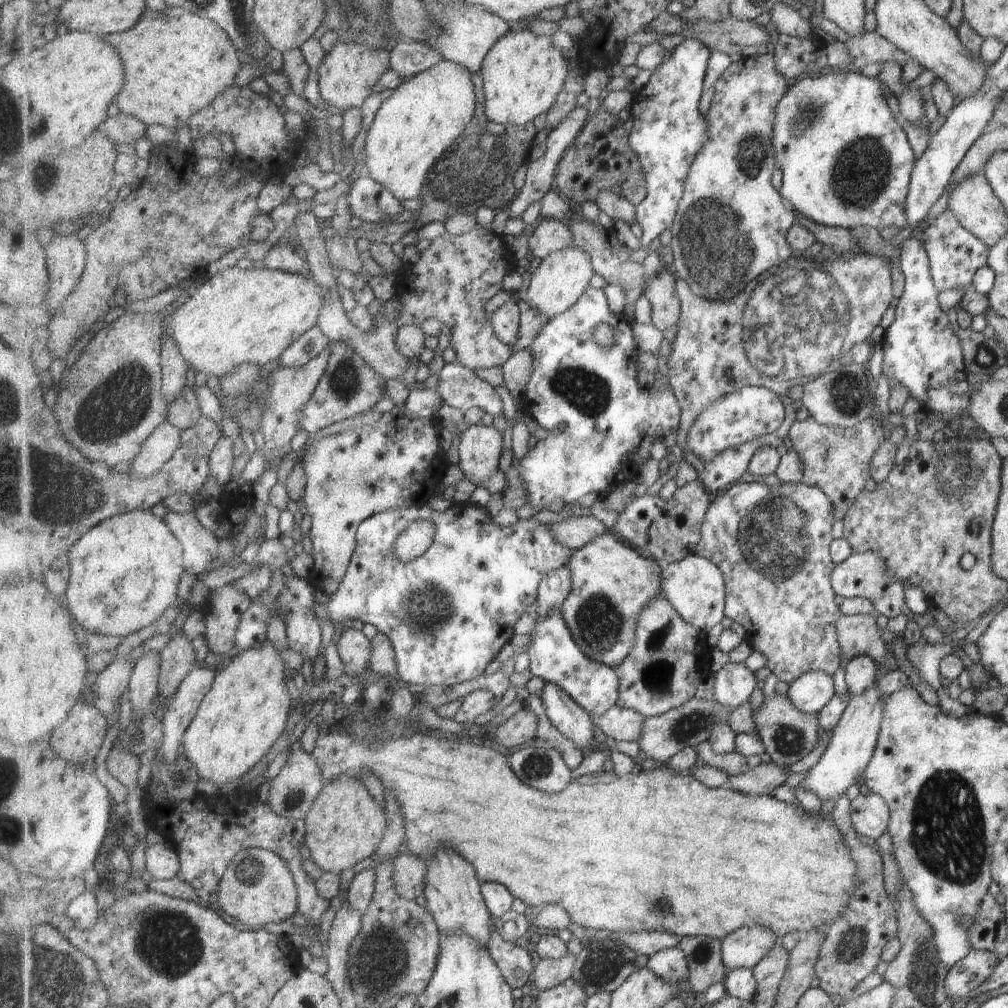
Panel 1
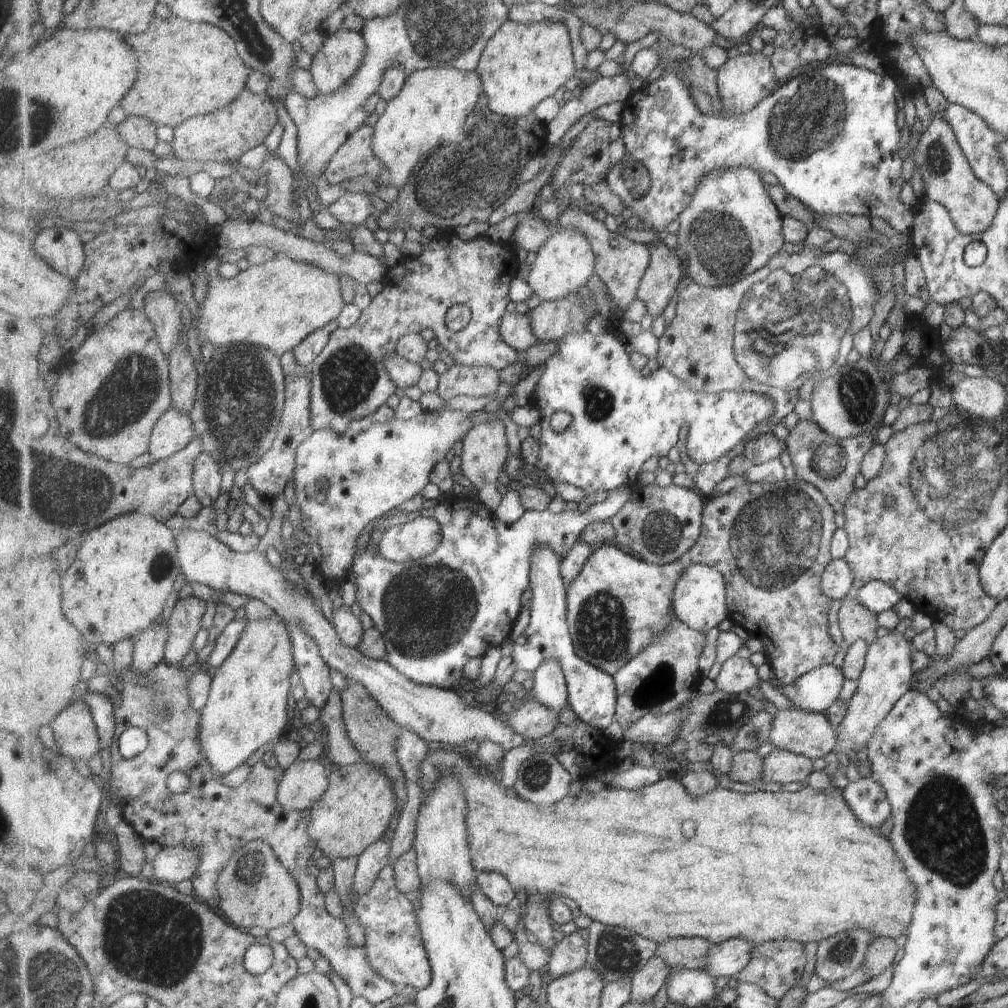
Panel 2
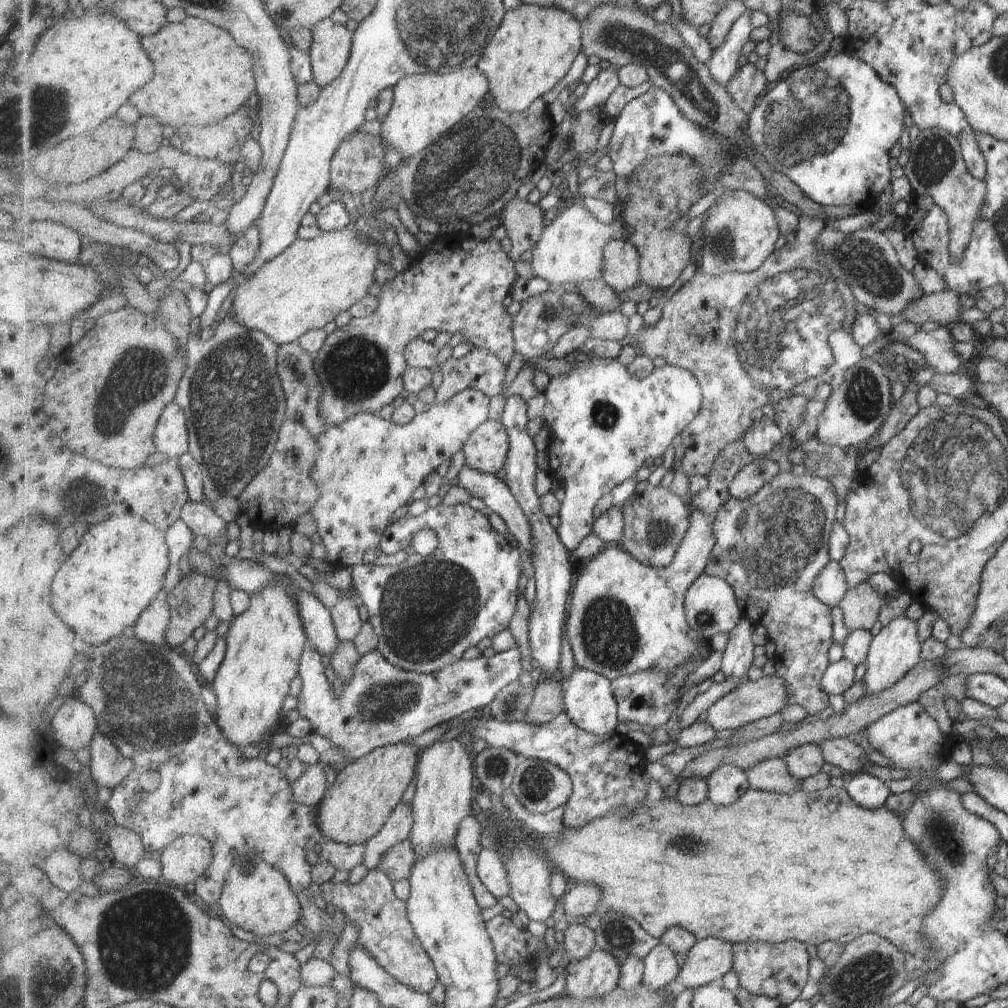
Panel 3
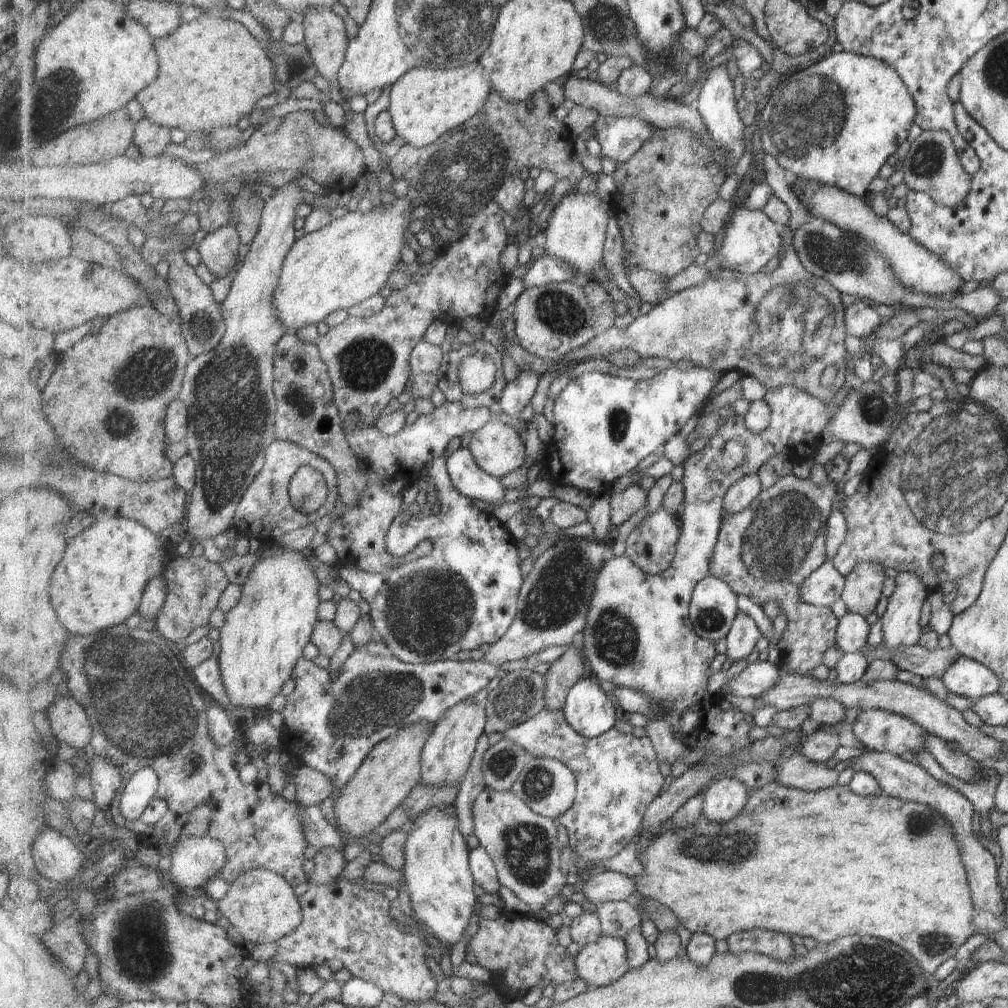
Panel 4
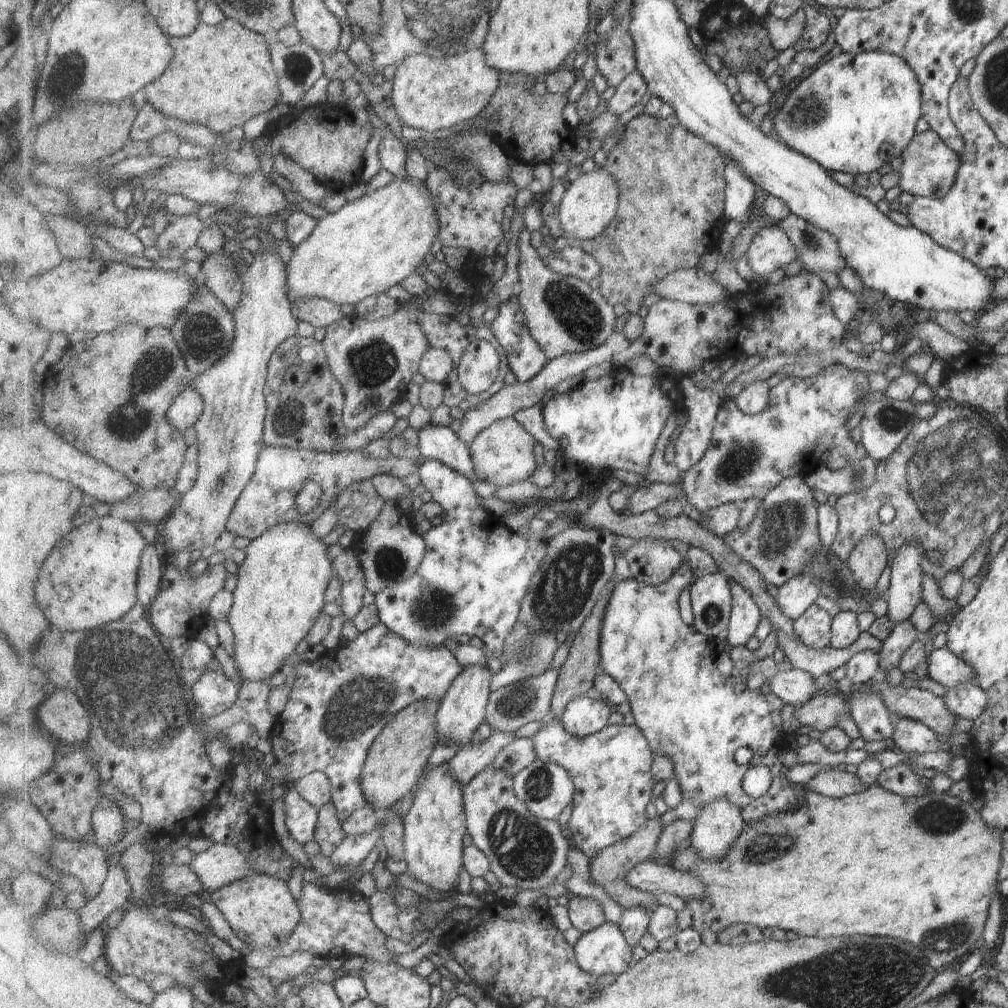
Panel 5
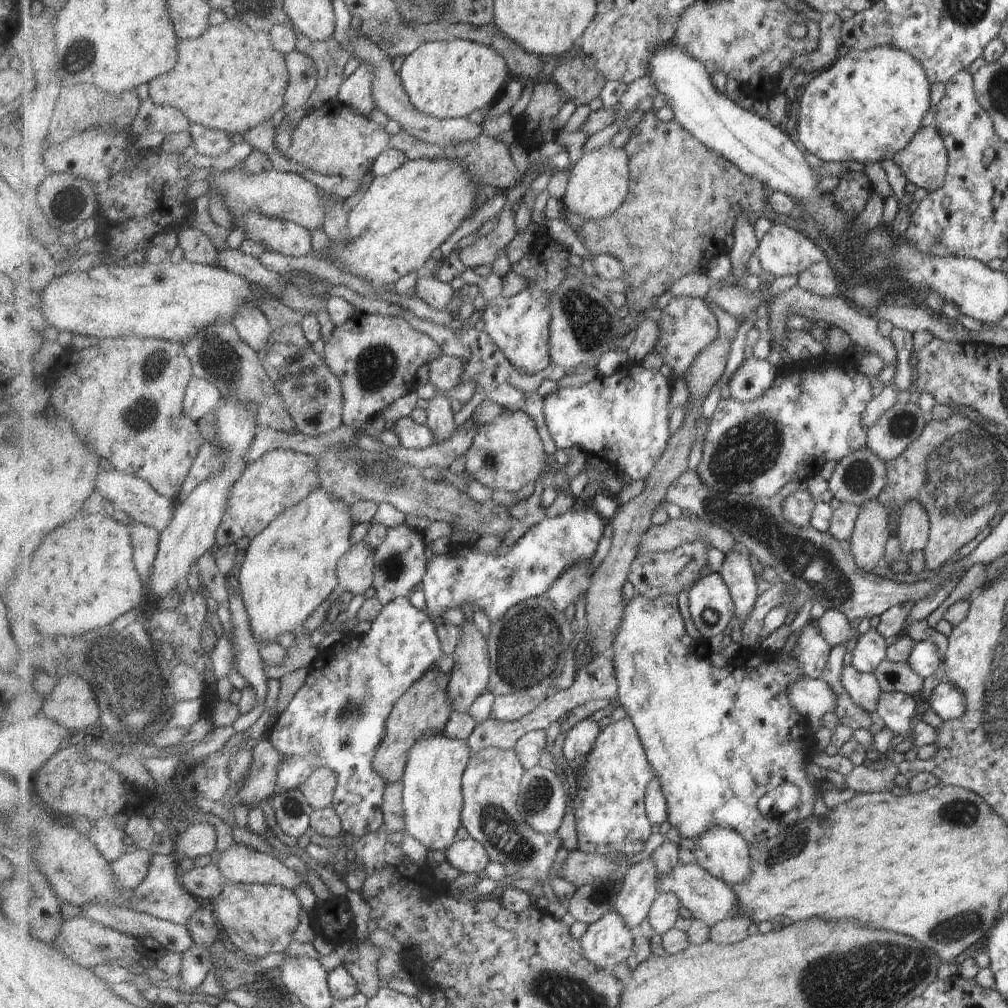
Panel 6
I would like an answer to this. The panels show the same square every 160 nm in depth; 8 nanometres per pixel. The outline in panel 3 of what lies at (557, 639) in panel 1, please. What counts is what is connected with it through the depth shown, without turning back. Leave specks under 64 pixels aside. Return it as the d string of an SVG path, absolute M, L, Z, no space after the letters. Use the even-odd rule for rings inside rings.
M465 464L458 475L460 486L480 500L499 515L508 526L514 543L528 550L531 560L534 558L534 535L532 526L517 502L505 480L496 475L479 472ZM309 645L300 661L302 690L295 709L299 716L310 722L311 732L328 738L342 749L346 764L375 749L421 736L435 726L453 721L467 710L490 705L500 690L519 681L523 672L518 647L489 658L480 656L473 661L457 661L434 673L403 670L391 664L377 648L361 657L354 679L343 682L342 695L335 697L333 685L327 683L323 669L320 652ZM575 667L574 672L567 679L565 706L566 713L579 728L587 732L604 735L613 732L619 724L618 702L614 697L614 690L611 686L612 681L605 676Z

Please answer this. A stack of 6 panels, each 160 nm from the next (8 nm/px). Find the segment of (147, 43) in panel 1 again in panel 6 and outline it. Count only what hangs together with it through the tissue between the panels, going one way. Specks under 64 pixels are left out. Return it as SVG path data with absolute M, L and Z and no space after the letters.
M229 19L221 26L211 25L211 30L199 40L183 40L179 44L179 66L167 76L155 78L149 86L149 96L162 107L178 108L191 123L199 123L210 129L245 134L257 124L281 116L286 104L286 92L290 85L290 71L286 55L280 53L272 42L270 31L255 32L241 19Z

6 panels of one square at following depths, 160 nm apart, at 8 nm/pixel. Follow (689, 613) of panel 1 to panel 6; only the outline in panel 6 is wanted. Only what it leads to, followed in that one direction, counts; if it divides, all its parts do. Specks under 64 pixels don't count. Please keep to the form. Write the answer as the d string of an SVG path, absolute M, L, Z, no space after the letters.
M711 573L687 593L691 617L697 630L715 643L736 616L730 587L720 573Z

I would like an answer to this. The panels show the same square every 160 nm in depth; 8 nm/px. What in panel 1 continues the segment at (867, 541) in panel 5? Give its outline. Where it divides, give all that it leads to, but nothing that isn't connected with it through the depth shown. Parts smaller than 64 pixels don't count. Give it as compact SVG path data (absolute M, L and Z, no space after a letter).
M844 615L834 628L845 663L851 658L867 656L876 666L887 672L898 670L897 662L888 645L880 638L876 622L871 616Z

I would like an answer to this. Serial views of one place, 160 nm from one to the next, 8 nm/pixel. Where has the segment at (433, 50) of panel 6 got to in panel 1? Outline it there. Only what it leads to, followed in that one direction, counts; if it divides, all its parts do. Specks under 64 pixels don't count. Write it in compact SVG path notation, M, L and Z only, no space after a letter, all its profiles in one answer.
M448 59L441 64L405 79L391 96L381 104L365 141L364 173L382 184L398 200L421 198L427 178L442 154L449 150L466 132L476 113L474 77L469 69Z

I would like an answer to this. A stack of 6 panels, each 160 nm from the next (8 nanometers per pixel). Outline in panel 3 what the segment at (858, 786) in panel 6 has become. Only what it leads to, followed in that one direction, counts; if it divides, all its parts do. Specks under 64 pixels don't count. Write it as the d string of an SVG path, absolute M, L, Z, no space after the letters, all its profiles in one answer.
M769 759L755 766L747 772L750 786L760 791L769 791L791 795L801 791L801 779L798 779L788 769L785 759Z

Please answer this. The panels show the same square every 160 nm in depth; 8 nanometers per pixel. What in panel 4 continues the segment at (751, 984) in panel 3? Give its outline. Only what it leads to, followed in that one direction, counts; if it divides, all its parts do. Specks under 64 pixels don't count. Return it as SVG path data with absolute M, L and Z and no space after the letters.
M747 929L733 933L727 940L732 953L758 952L770 957L790 961L793 953L793 942L785 933L765 929Z

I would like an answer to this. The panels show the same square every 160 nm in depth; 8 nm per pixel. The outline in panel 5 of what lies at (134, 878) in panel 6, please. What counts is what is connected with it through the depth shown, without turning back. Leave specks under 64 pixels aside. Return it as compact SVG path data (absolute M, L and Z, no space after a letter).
M118 863L111 866L106 879L98 884L93 900L79 911L84 933L88 936L107 916L117 912L117 908L125 908L131 898L132 886L125 869Z

